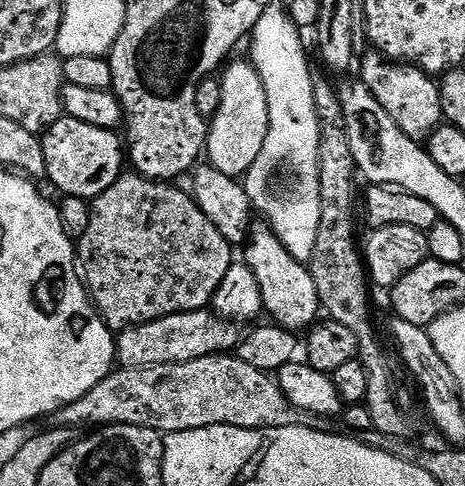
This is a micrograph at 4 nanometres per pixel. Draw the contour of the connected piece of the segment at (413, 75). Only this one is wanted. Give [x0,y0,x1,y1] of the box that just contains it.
[359,51,443,141]

